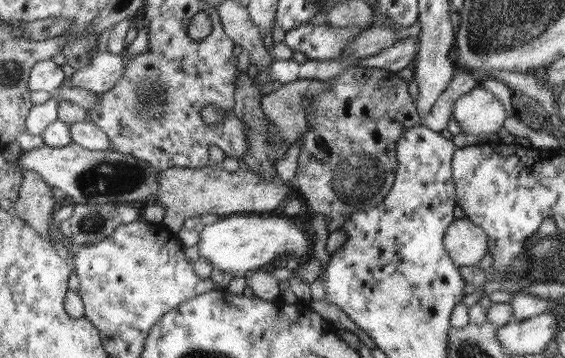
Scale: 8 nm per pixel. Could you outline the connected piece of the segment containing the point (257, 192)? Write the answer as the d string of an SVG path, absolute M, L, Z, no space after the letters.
M241 163L240 168L235 172L229 172L223 167L214 167L205 165L203 167L170 167L166 170L160 170L158 173L158 188L154 199L149 199L148 203L162 205L165 209L162 225L169 232L177 235L182 229L184 221L188 218L197 219L198 216L205 214L215 214L227 217L233 214L263 214L271 213L287 197L289 185L285 184L281 178L264 179L259 177L252 169L249 169L245 163Z

